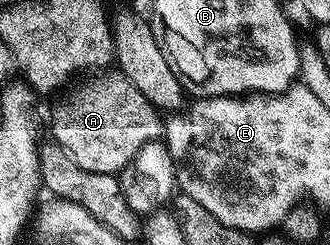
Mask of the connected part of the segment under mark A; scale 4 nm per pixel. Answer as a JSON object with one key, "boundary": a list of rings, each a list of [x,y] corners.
{"boundary":[[[110,71],[90,75],[95,77],[80,82],[55,107],[50,117],[50,129],[54,132],[53,140],[84,171],[118,175],[133,162],[144,143],[163,136],[164,121],[158,118],[159,110],[133,86],[125,74],[106,72]]]}

